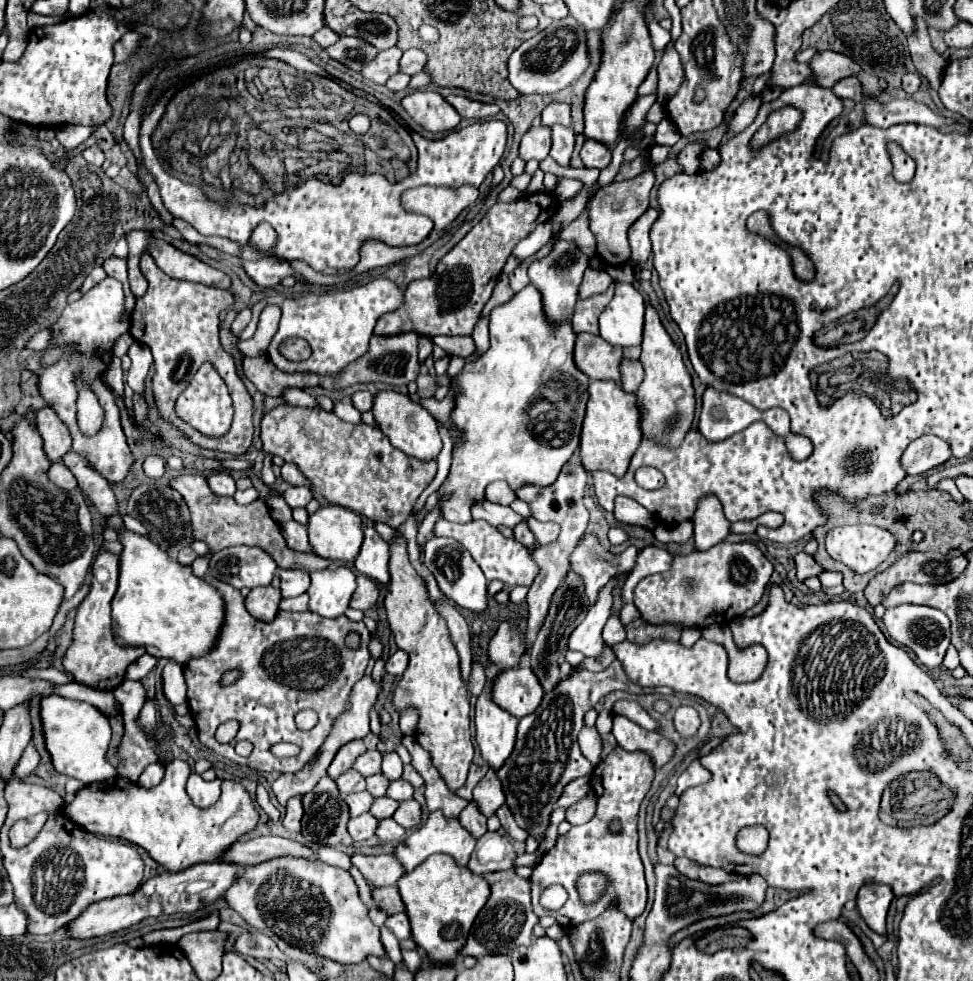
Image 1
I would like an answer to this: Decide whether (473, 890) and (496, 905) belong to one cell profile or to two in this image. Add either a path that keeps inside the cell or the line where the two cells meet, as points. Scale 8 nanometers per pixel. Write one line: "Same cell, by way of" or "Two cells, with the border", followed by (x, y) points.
Two cells, with the border (459, 958), (458, 953), (465, 945), (472, 925), (475, 923), (479, 912), (485, 907), (490, 896), (490, 886), (485, 880), (484, 875)

